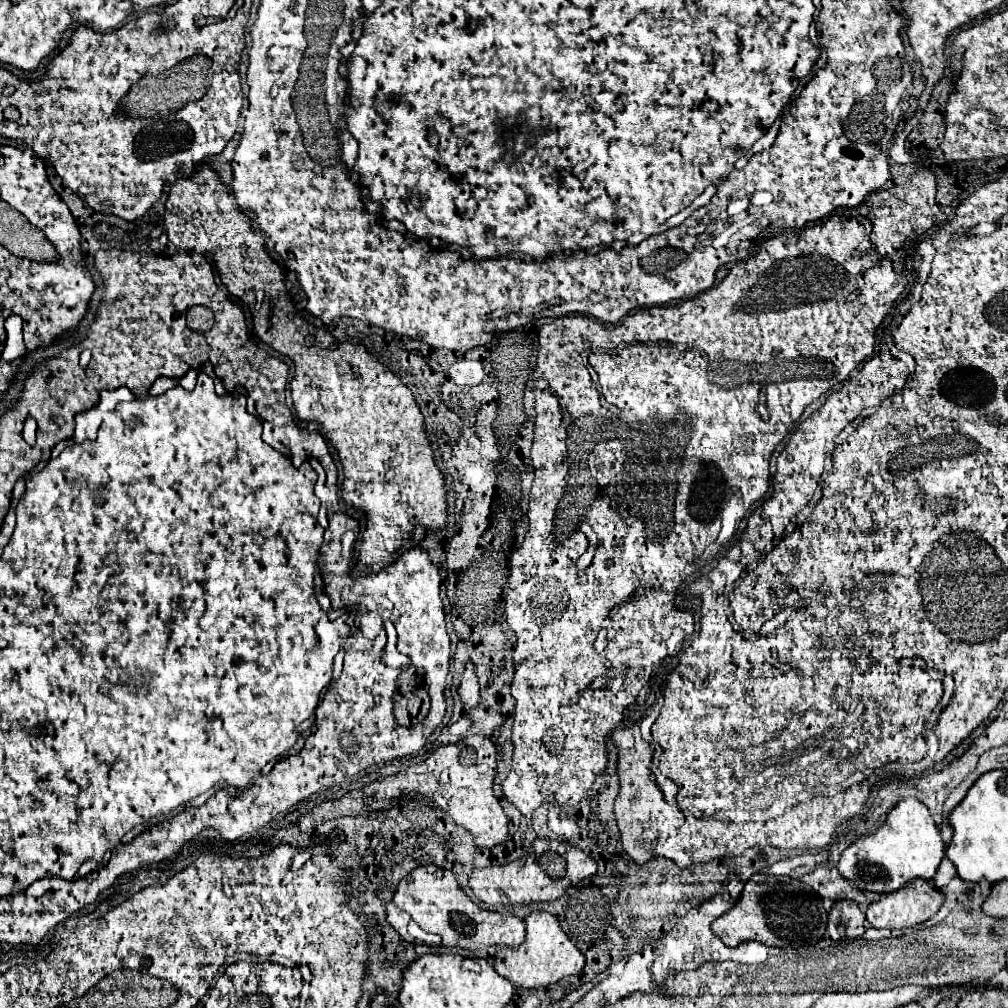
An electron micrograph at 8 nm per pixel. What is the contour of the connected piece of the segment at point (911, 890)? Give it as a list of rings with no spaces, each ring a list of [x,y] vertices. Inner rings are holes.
[[[914,879],[912,883],[906,883],[906,887],[900,887],[898,891],[880,895],[878,901],[870,903],[866,909],[866,919],[872,927],[876,929],[904,929],[904,927],[914,927],[926,919],[930,919],[940,905],[944,903],[946,895],[934,887],[932,881],[922,881],[922,879]]]

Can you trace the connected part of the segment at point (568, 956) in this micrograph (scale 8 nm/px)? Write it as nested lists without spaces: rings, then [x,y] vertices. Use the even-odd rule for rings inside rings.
[[[530,911],[524,919],[526,923],[526,941],[518,947],[498,947],[494,957],[494,969],[516,987],[548,987],[558,983],[564,977],[576,975],[584,967],[584,955],[578,947],[568,939],[568,935],[560,929],[558,919],[548,911]]]

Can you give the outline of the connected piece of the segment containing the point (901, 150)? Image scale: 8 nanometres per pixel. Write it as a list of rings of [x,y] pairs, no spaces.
[[[892,145],[889,149],[889,156],[898,164],[907,164],[911,161],[911,155],[905,148],[905,145]]]

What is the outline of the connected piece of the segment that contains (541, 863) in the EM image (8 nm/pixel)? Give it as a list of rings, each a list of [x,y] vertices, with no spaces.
[[[566,845],[564,853],[546,851],[542,855],[526,855],[504,865],[474,869],[470,873],[470,887],[474,895],[486,905],[524,905],[530,901],[556,901],[568,887],[596,873],[596,861],[578,847]]]

